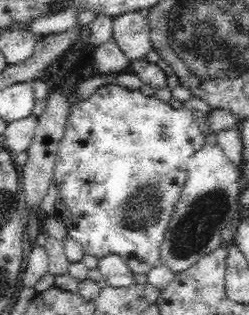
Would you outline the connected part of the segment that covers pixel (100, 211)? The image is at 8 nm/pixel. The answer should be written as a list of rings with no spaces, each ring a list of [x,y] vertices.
[[[113,83],[101,85],[88,100],[72,102],[54,163],[54,182],[57,188],[55,215],[67,226],[68,238],[77,241],[82,246],[84,255],[91,255],[99,260],[109,255],[117,255],[123,259],[124,263],[127,263],[134,275],[145,275],[151,269],[157,267],[160,261],[160,246],[162,245],[165,231],[173,213],[176,212],[176,203],[180,199],[181,189],[184,188],[186,163],[205,144],[206,137],[199,133],[199,127],[193,121],[194,115],[195,113],[191,113],[185,108],[173,108],[168,103],[157,99],[155,95],[149,97],[141,93],[140,90],[129,90]]]

